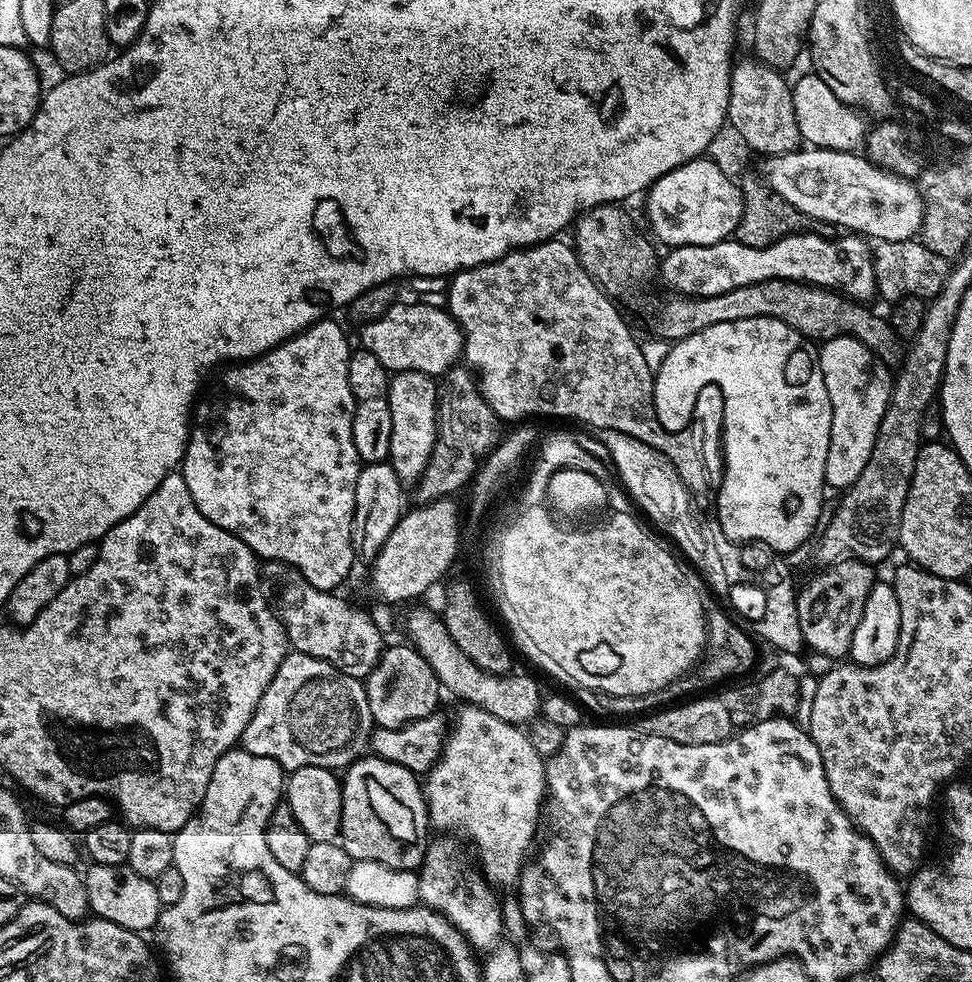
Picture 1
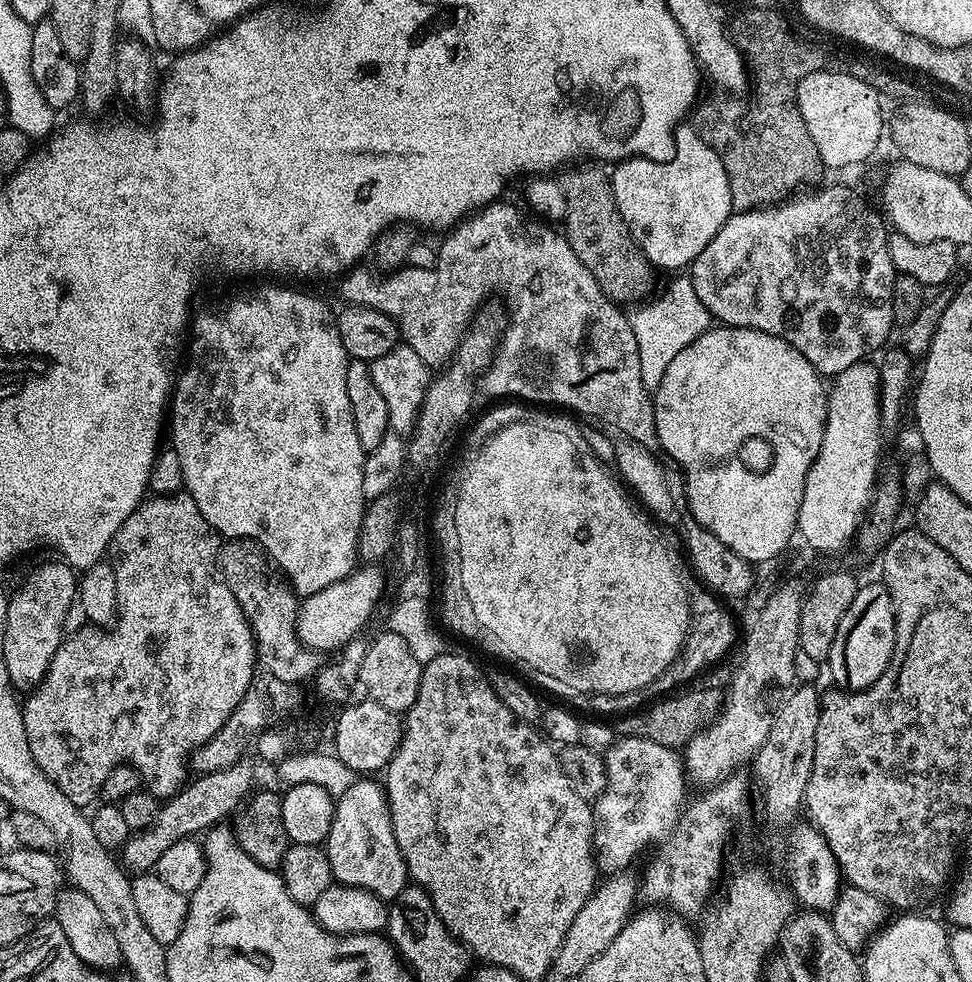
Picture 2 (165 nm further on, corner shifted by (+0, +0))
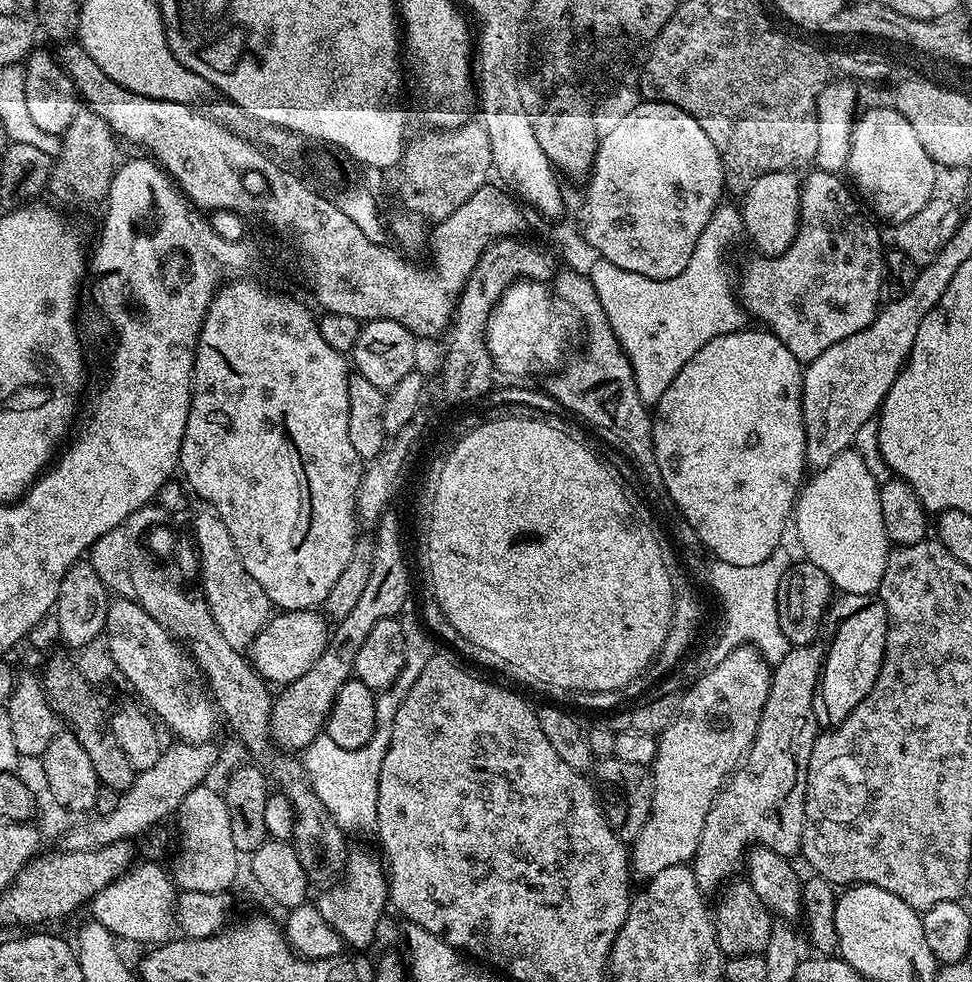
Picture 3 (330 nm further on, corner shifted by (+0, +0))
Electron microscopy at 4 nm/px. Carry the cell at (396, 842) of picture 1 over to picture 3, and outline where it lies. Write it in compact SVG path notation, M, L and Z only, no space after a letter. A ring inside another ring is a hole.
M349 851L348 861L344 863L344 871L339 880L325 887L320 897L314 900L317 910L334 926L334 930L352 950L364 950L372 944L376 936L376 927L384 916L384 907L389 907L388 877L386 868L379 859L376 860L368 852Z

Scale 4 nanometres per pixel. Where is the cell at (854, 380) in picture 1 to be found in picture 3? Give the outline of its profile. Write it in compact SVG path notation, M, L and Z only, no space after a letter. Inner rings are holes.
M855 450L838 454L830 466L819 469L813 476L816 477L801 487L794 509L794 528L796 524L796 536L808 555L807 563L818 566L837 593L879 593L890 551L882 522L880 485Z

